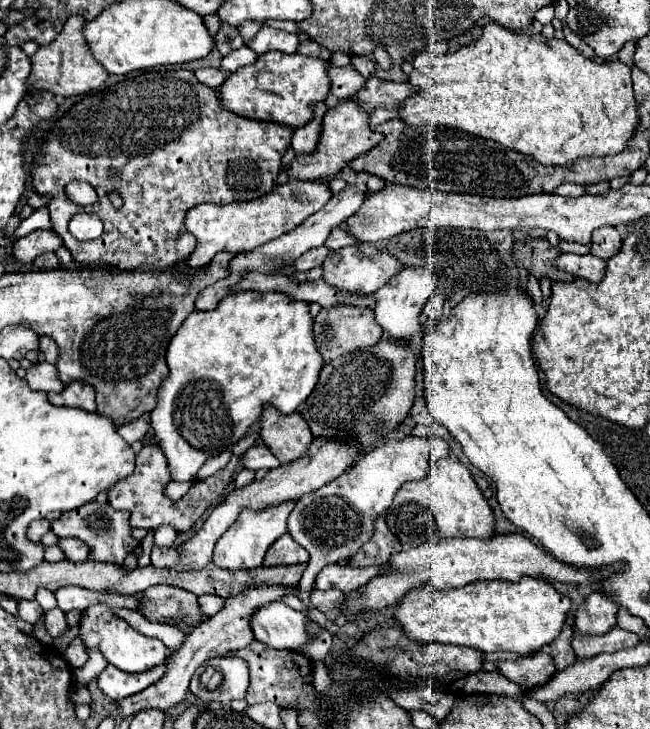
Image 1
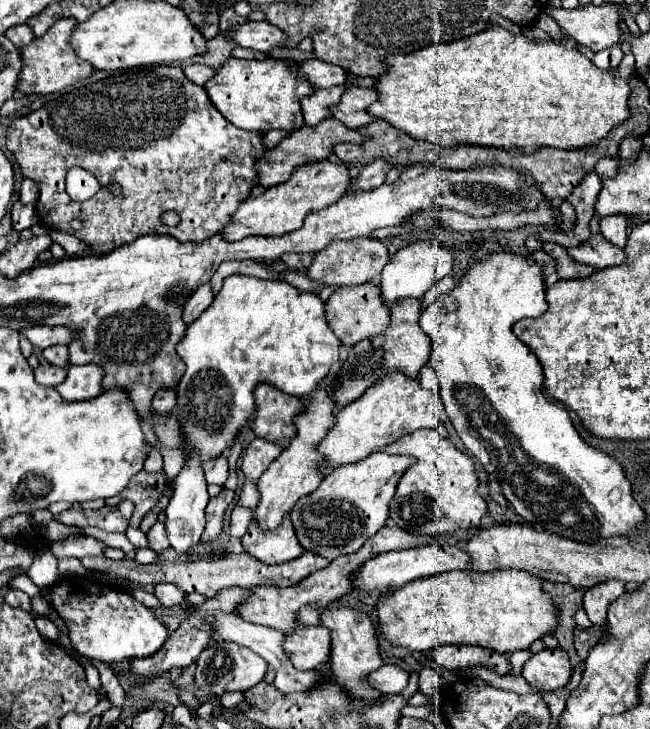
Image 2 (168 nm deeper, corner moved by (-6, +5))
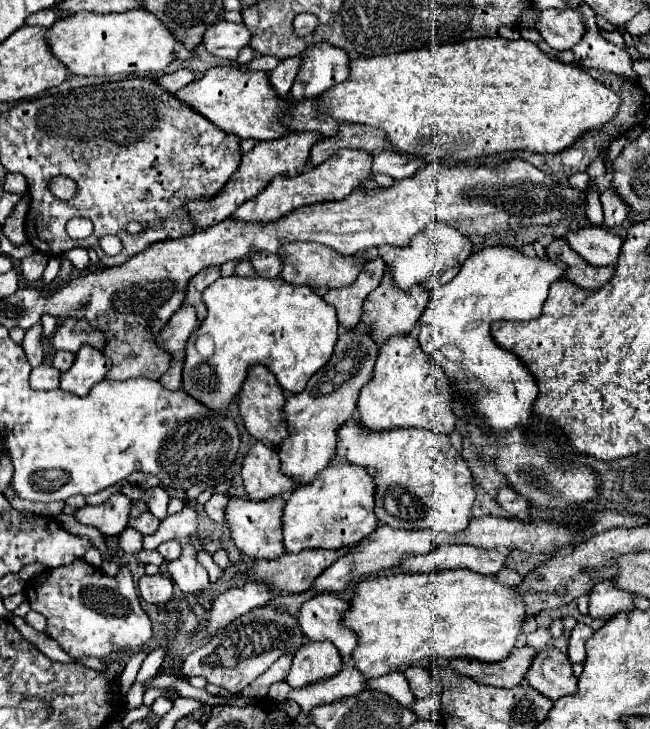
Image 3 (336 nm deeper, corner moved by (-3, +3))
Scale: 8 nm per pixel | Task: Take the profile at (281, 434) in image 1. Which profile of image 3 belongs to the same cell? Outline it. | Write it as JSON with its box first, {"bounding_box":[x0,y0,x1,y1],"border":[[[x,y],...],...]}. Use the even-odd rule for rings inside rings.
{"bounding_box":[237,364,287,448],"border":[[[253,364],[249,368],[247,378],[241,386],[241,392],[237,394],[237,404],[239,404],[241,418],[245,422],[245,428],[249,430],[253,438],[257,438],[269,448],[277,448],[287,438],[287,422],[285,422],[285,412],[283,412],[285,396],[269,368],[265,368],[263,364]]]}

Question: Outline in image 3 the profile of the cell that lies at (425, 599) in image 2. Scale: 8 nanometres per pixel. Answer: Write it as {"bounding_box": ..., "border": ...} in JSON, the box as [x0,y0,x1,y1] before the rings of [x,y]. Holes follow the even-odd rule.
{"bounding_box":[343,570,525,680],"border":[[[443,570],[443,572],[433,572],[433,574],[387,574],[387,576],[379,576],[379,578],[365,578],[355,586],[355,596],[349,604],[349,610],[345,612],[345,620],[343,624],[355,632],[357,636],[357,646],[353,650],[353,664],[355,668],[369,680],[369,678],[379,678],[383,674],[389,674],[393,670],[405,670],[409,666],[425,666],[431,662],[431,658],[443,658],[443,660],[451,660],[451,658],[471,658],[471,660],[479,660],[479,662],[497,662],[503,660],[505,656],[509,656],[511,648],[515,646],[515,638],[521,634],[521,626],[525,620],[521,620],[521,616],[525,616],[525,608],[521,608],[521,600],[517,600],[513,596],[513,588],[509,586],[501,586],[495,578],[491,576],[481,576],[477,572],[469,572],[469,570]]]}

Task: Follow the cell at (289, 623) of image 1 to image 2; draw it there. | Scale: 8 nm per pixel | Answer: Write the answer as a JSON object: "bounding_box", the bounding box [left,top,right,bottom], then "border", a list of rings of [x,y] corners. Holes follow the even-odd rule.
{"bounding_box":[284,618,330,670],"border":[[[296,618],[294,630],[284,640],[284,652],[298,670],[314,670],[328,662],[330,630],[326,626],[304,626]]]}

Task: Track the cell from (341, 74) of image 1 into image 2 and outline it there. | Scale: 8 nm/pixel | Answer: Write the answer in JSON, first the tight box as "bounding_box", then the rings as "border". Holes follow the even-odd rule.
{"bounding_box":[298,58,348,88],"border":[[[318,58],[298,62],[298,68],[300,68],[300,74],[304,74],[316,88],[334,88],[334,86],[348,84],[348,78],[342,66],[334,66]]]}

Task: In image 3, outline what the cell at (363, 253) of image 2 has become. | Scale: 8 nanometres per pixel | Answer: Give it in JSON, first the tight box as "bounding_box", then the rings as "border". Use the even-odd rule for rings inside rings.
{"bounding_box":[277,242,365,288],"border":[[[291,242],[291,244],[283,244],[277,252],[277,256],[283,262],[283,270],[281,270],[281,278],[285,282],[293,282],[293,284],[307,284],[307,286],[327,286],[327,288],[343,288],[349,286],[357,274],[361,272],[365,258],[361,256],[341,256],[337,252],[333,252],[331,248],[313,244],[313,242]]]}

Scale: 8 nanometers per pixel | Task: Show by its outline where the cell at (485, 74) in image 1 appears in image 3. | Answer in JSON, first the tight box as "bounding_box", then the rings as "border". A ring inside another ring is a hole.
{"bounding_box":[317,36,619,162],"border":[[[499,36],[349,60],[347,80],[317,96],[317,102],[317,112],[337,122],[345,120],[383,130],[395,152],[431,156],[437,160],[451,158],[455,162],[515,150],[555,154],[569,148],[569,144],[587,130],[609,122],[619,108],[619,96],[587,72],[551,60],[531,40],[519,38],[511,42]]]}

